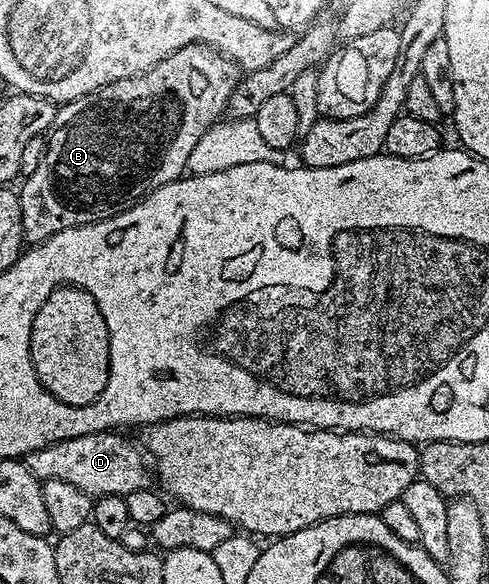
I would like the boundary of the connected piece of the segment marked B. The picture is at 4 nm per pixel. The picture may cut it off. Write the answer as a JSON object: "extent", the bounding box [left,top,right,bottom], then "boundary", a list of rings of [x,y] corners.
{"extent":[18,44,237,246],"boundary":[[[191,44],[170,54],[170,58],[162,58],[162,62],[150,70],[110,82],[110,86],[102,86],[77,100],[61,103],[52,129],[47,133],[44,157],[38,162],[38,170],[23,177],[24,185],[18,188],[25,241],[35,246],[62,230],[114,218],[154,190],[181,179],[194,146],[227,109],[232,79],[237,72],[236,65],[221,52],[205,44]]]}

